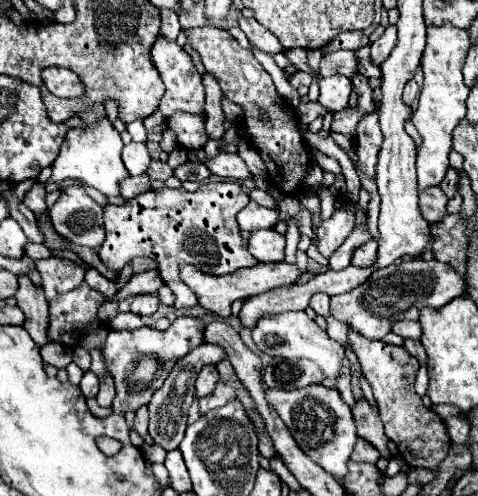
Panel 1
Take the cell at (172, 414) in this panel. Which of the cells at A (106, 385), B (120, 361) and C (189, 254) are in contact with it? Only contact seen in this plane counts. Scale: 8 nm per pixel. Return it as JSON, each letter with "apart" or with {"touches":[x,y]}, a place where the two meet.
{"A":"apart","B":{"touches":[171,371]},"C":"apart"}

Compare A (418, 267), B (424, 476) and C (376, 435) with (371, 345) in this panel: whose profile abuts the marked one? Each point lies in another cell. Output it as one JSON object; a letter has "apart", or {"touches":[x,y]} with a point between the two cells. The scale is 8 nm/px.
{"A":{"touches":[363,334]},"B":{"touches":[423,468]},"C":{"touches":[382,425]}}

